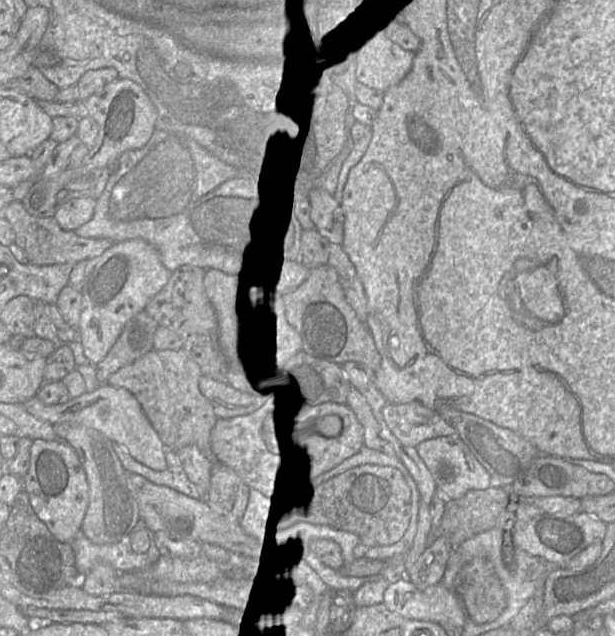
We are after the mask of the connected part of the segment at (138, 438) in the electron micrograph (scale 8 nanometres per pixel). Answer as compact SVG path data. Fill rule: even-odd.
M101 384L92 392L71 398L63 404L48 405L34 396L23 403L24 408L37 419L50 424L70 422L93 428L112 442L125 446L132 457L154 470L165 470L165 446L142 410L135 396L123 387Z

